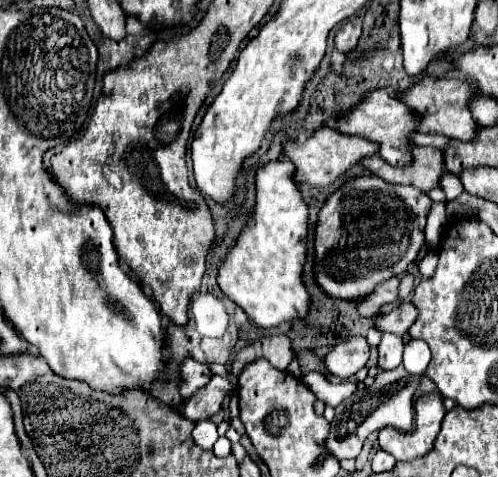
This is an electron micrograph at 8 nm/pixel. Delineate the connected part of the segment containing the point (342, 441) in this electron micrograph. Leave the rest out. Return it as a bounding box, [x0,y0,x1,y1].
[326,366,422,458]

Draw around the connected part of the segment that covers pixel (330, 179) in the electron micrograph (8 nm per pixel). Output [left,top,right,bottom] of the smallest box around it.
[284,126,380,188]

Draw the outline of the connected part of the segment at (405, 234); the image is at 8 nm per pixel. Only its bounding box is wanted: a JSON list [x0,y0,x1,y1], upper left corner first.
[314,176,432,300]

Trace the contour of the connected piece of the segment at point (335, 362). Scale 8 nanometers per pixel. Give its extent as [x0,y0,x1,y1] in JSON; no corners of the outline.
[326,336,370,380]

